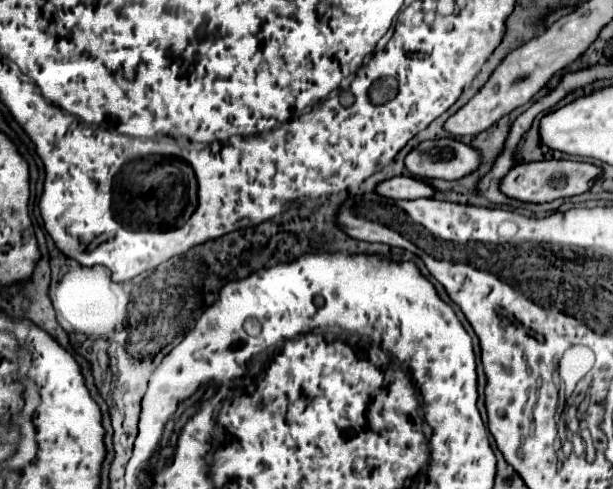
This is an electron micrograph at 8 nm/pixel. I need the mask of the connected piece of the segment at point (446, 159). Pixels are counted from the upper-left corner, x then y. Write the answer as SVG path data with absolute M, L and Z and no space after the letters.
M444 137L434 141L422 141L414 147L406 159L404 167L418 179L446 179L454 181L474 171L480 163L476 149Z

